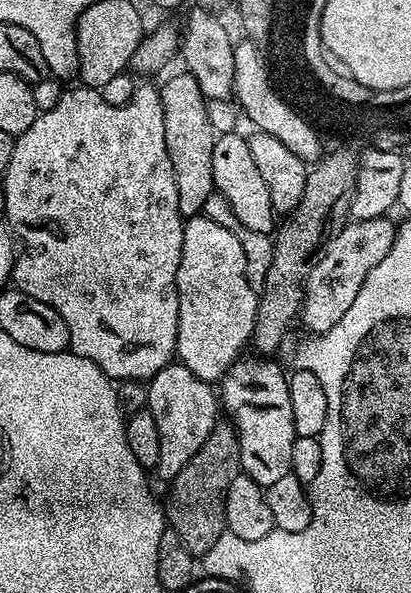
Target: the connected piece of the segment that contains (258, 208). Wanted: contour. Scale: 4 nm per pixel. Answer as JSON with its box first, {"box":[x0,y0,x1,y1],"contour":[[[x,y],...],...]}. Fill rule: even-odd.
{"box":[213,130,277,233],"contour":[[[232,130],[216,135],[215,145],[213,146],[213,182],[215,183],[215,191],[225,194],[225,199],[229,201],[229,206],[233,206],[233,214],[237,214],[237,219],[241,221],[241,226],[249,226],[249,230],[257,230],[258,232],[274,233],[277,228],[277,213],[273,210],[273,202],[269,199],[269,190],[265,186],[265,182],[261,179],[261,173],[257,170],[257,165],[253,163],[253,154],[247,145],[247,136],[241,134],[238,136],[238,131]]]}

